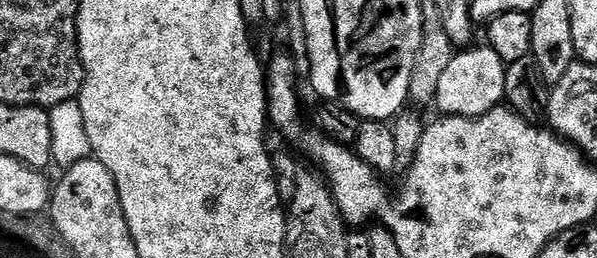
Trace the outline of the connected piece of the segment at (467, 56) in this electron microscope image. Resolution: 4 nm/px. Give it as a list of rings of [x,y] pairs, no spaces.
[[[490,47],[471,48],[456,52],[447,70],[441,74],[433,102],[434,108],[440,109],[440,114],[448,117],[480,117],[504,104],[507,66],[503,64],[501,55]]]

